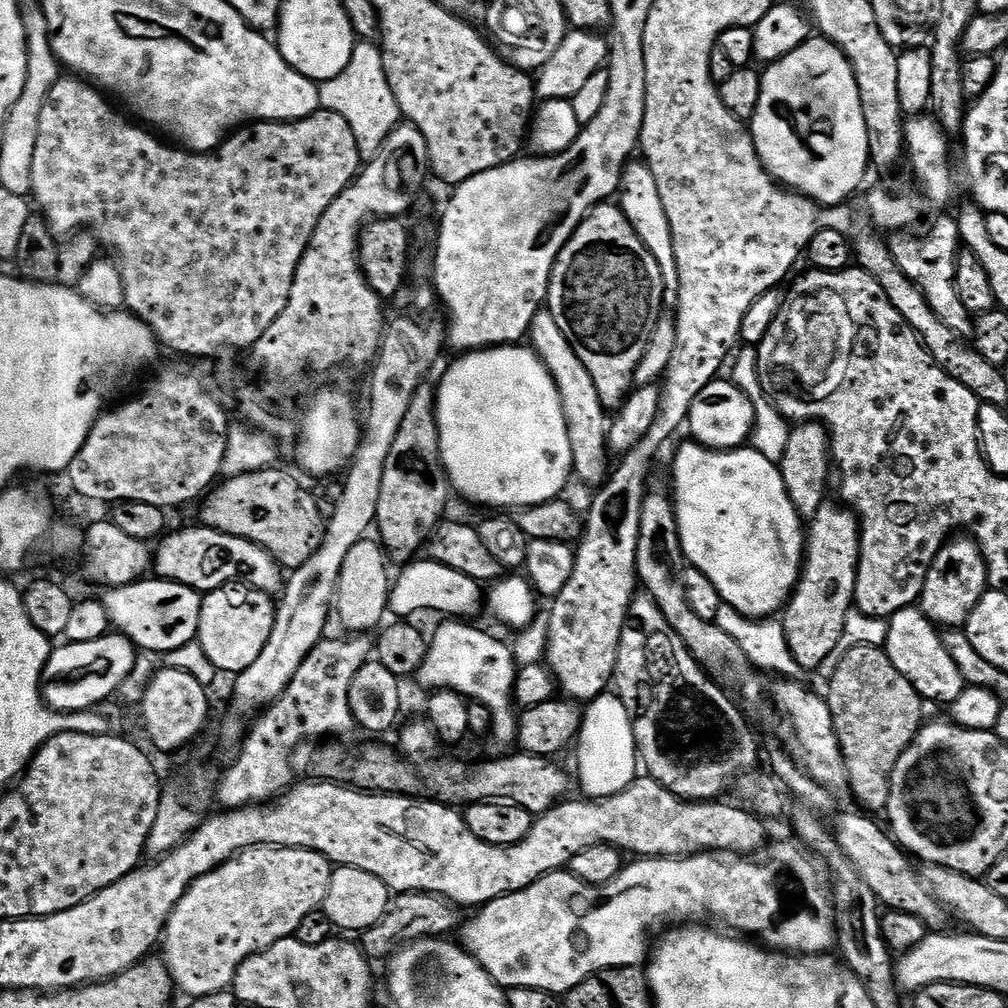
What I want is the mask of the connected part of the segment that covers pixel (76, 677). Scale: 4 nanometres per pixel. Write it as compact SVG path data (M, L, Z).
M145 578L137 580L134 584L128 584L125 588L109 588L103 593L102 603L106 608L109 625L116 628L124 636L109 634L102 638L94 638L94 642L67 642L53 647L49 660L44 668L42 691L45 704L55 712L87 712L95 709L96 704L103 700L115 697L122 686L122 678L134 670L136 653L138 649L146 652L163 654L170 650L178 650L178 646L186 646L191 640L198 637L198 622L202 614L202 596L190 586L182 586L173 580L161 580L159 578Z

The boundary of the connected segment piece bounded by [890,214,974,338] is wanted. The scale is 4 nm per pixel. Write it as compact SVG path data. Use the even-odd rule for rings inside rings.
M944 216L925 236L912 236L916 234L900 234L895 237L896 241L891 241L890 247L893 258L898 262L902 274L910 278L926 298L930 310L950 326L961 338L968 338L974 332L974 317L971 312L962 306L962 301L958 298L958 286L954 286L956 277L956 263L962 251L960 243L960 231L956 225L956 216Z

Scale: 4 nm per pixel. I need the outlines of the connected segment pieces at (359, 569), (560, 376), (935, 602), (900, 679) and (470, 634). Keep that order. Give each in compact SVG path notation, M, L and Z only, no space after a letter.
M372 538L360 540L358 546L346 554L346 562L342 562L342 574L336 587L334 612L337 617L340 615L340 620L348 627L349 633L368 634L373 631L371 628L379 629L385 623L384 612L386 616L389 611L388 564L390 565L390 560L383 547Z
M546 308L535 315L528 338L532 350L550 370L558 386L570 434L573 473L584 485L592 488L591 490L598 490L607 483L610 475L608 436L611 419L607 409L604 409L601 404L594 380L583 366L582 360L574 353L569 340L562 334L558 322L555 322L554 316Z
M960 534L949 539L944 548L938 550L926 574L918 607L926 614L928 620L941 629L960 630L967 625L974 606L978 606L978 602L987 591L989 591L988 564L984 560L982 550L971 536Z
M860 645L845 654L826 686L834 730L846 762L850 793L865 813L883 813L890 798L894 766L898 766L898 758L902 758L925 723L926 701L896 669L894 662L890 662L883 647L874 645Z
M444 622L444 625L437 630L436 633L431 633L430 643L428 645L428 653L426 654L426 662L422 662L420 671L418 673L418 680L421 680L422 683L428 687L428 690L439 690L442 688L448 688L452 692L458 692L461 696L467 698L469 701L480 701L486 707L491 710L492 714L492 726L491 733L492 737L494 736L495 740L500 744L512 744L516 738L516 726L518 723L517 713L514 711L512 713L512 708L514 709L514 693L516 690L516 674L518 671L518 663L515 658L513 649L509 647L508 644L504 645L502 641L499 640L496 636L491 636L488 632L483 632L480 628L475 628L472 625L472 622Z

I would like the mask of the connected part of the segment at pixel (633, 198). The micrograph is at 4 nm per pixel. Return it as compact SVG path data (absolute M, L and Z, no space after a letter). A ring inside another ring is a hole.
M629 162L624 167L624 177L620 179L618 207L626 214L630 226L634 226L634 234L642 238L642 246L646 246L650 254L654 254L654 262L658 262L658 270L662 270L665 305L675 306L678 302L680 283L678 282L678 262L674 258L674 238L670 234L670 218L666 218L666 209L663 208L662 198L658 195L654 174L650 174L647 164Z

